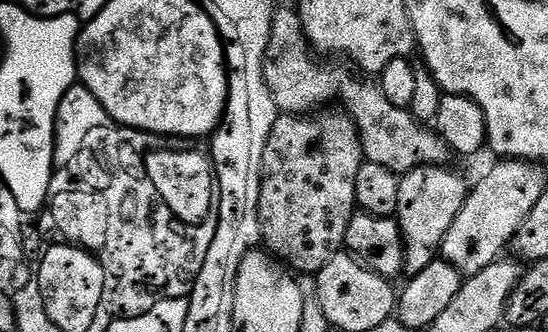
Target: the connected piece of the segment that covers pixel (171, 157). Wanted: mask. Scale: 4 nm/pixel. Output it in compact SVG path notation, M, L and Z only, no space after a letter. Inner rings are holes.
M167 141L161 146L148 144L148 166L152 180L164 194L164 202L174 210L174 222L188 234L198 232L206 224L208 204L217 202L217 182L210 180L210 175L214 173L212 159L205 151L203 154L200 150L179 150L177 146ZM162 148L166 148L166 154L162 154Z

